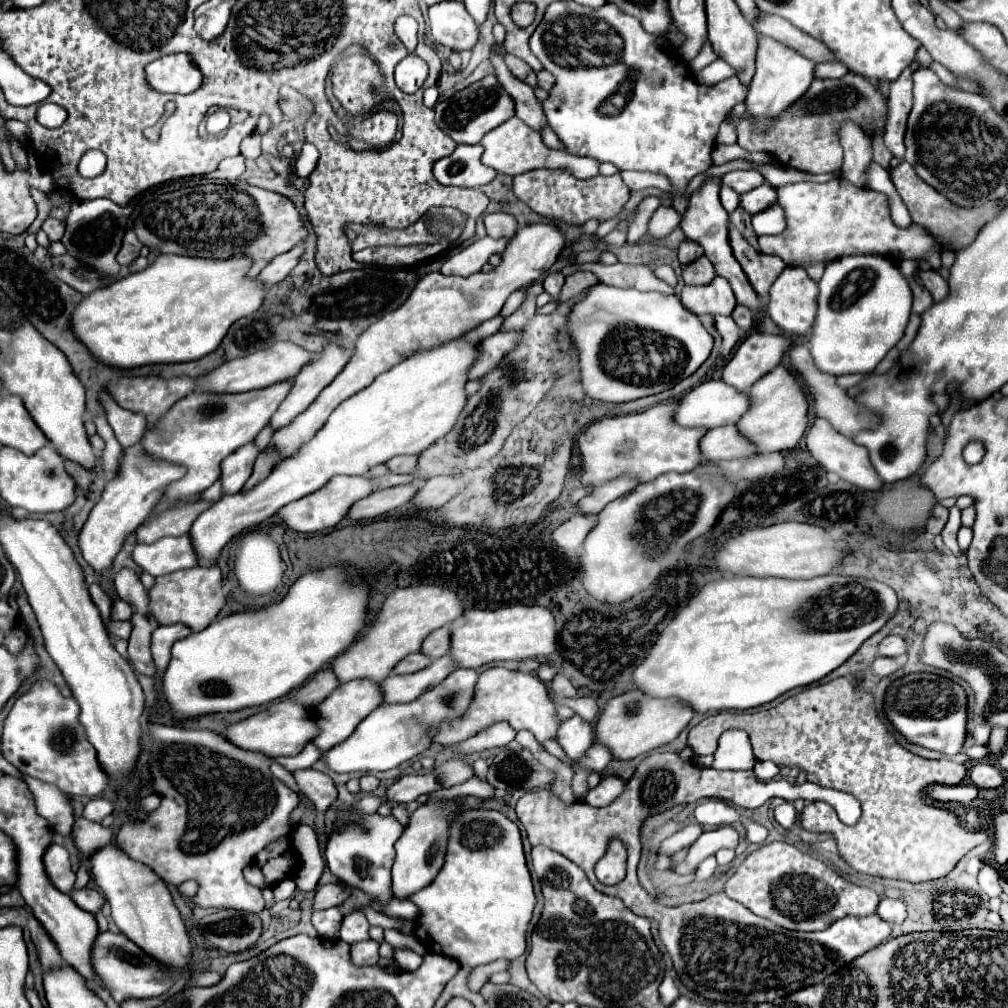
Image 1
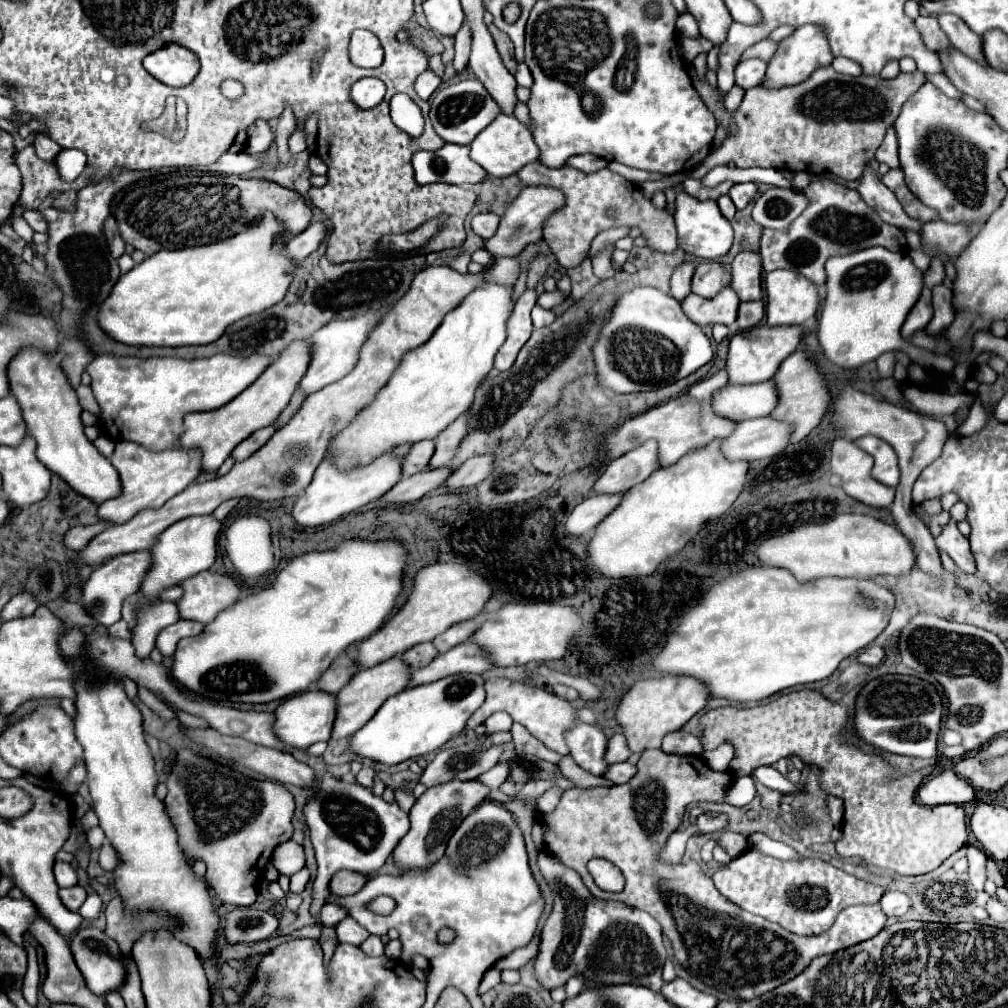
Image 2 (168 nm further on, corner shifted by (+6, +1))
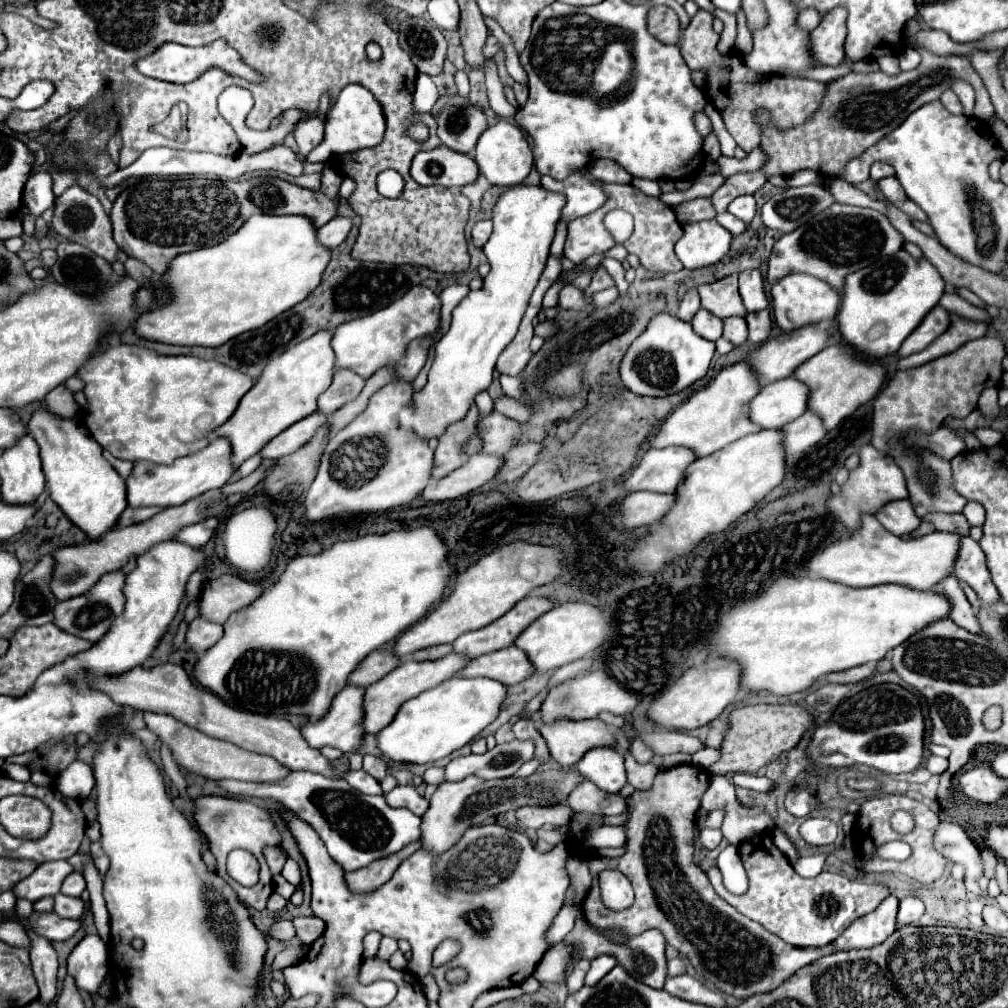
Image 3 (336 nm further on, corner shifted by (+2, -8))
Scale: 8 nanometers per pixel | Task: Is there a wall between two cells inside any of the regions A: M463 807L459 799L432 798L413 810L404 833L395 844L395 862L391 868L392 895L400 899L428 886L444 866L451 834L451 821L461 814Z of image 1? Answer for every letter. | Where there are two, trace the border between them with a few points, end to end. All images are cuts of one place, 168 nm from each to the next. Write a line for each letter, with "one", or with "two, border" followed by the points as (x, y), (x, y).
A: one

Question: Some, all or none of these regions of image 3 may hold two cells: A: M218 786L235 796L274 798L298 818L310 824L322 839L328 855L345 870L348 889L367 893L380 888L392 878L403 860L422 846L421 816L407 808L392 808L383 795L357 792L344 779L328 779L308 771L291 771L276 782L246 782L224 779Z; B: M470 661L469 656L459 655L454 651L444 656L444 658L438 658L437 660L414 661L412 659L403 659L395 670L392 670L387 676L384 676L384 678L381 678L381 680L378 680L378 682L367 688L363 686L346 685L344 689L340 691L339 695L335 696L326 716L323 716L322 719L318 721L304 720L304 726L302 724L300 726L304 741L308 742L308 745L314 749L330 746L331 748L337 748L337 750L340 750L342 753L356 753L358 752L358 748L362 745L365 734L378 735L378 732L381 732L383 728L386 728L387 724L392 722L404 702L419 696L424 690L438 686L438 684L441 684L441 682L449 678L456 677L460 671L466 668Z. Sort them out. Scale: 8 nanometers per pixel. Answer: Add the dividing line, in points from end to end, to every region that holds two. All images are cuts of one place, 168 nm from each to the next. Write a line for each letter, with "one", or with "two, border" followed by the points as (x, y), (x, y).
A: two, border (420, 839), (411, 841), (397, 851), (382, 858), (374, 859), (362, 867), (345, 872)
B: two, border (366, 688), (362, 700), (364, 710), (362, 725), (365, 733)

